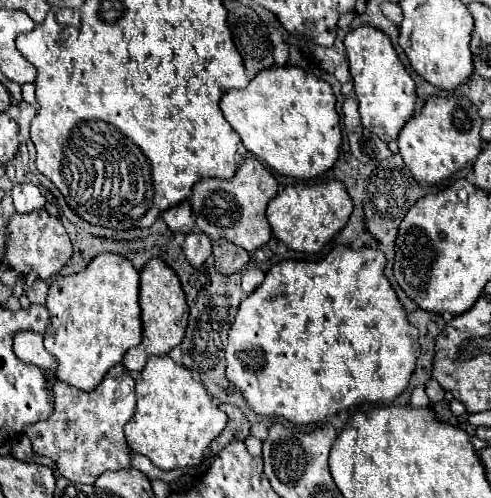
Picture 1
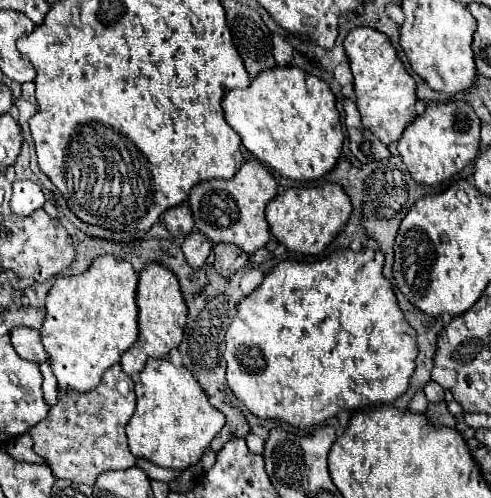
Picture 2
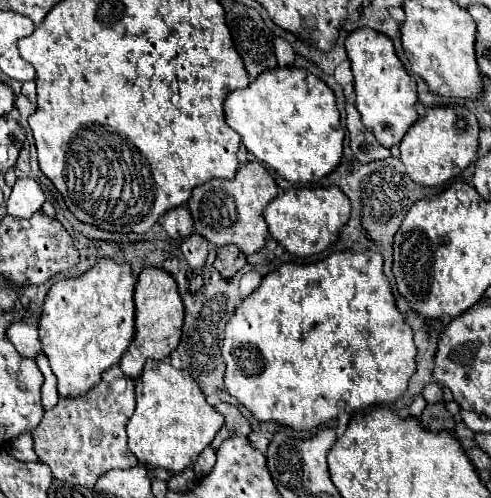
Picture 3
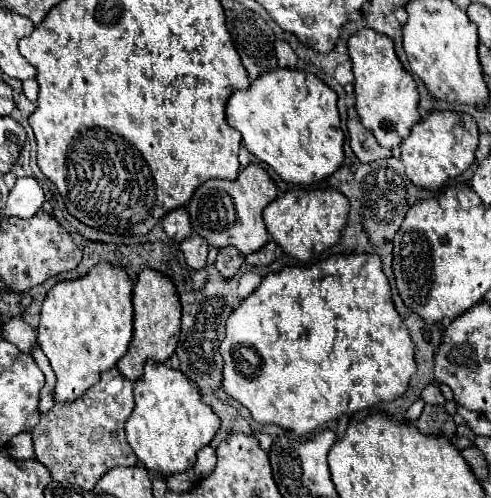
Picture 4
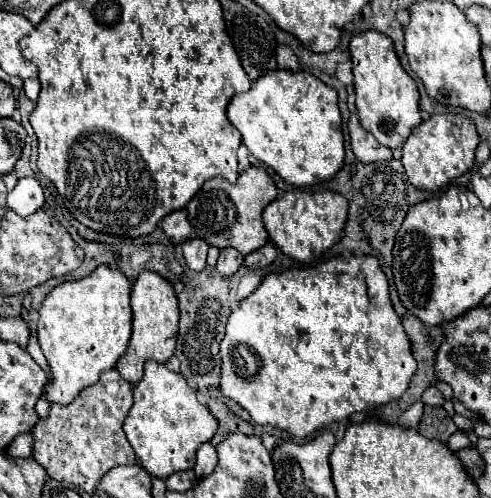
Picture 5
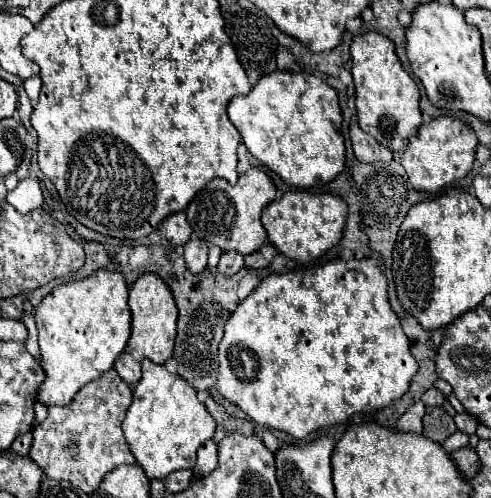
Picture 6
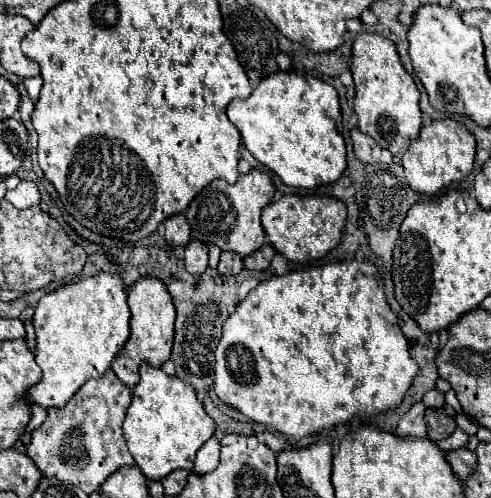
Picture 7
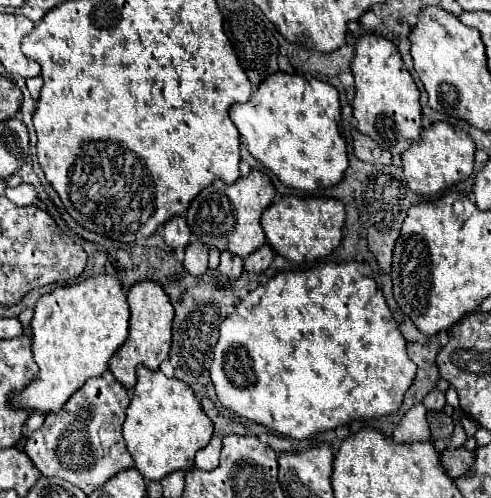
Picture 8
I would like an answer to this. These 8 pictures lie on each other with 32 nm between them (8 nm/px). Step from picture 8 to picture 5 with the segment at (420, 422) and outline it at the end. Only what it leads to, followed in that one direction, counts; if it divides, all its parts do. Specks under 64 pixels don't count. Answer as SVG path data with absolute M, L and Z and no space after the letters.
M414 402L414 404L400 416L400 424L402 424L402 426L410 426L410 428L418 428L418 422L420 422L420 416L422 416L422 408L424 408L422 402Z

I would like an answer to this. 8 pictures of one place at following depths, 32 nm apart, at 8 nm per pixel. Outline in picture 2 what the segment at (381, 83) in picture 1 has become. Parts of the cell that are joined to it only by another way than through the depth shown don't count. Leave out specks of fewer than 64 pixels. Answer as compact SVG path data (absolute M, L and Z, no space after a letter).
M362 26L354 28L346 40L344 48L350 60L350 70L354 76L356 104L362 116L362 126L378 136L384 144L398 142L408 122L416 116L416 82L404 70L404 64L396 56L394 46L382 32Z

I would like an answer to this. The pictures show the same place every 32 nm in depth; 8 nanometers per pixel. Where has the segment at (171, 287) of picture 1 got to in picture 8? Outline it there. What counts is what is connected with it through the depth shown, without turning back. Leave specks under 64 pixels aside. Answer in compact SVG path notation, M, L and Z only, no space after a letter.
M142 280L128 290L128 304L130 304L130 336L122 344L120 352L110 360L110 370L116 376L120 384L126 388L134 388L136 384L136 368L138 364L144 364L152 370L156 370L164 360L168 360L170 344L172 344L172 320L174 320L174 308L170 304L168 294L156 280Z

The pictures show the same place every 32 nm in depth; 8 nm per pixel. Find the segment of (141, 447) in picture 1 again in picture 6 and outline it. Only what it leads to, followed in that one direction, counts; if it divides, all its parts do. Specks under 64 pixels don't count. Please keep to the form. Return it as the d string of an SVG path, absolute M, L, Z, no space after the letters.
M144 360L142 380L134 386L134 402L126 412L122 430L146 476L162 480L176 470L194 468L196 450L214 436L216 420L198 402L196 390L182 376L168 372L152 360Z

